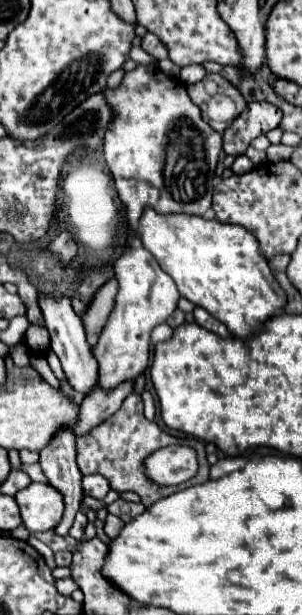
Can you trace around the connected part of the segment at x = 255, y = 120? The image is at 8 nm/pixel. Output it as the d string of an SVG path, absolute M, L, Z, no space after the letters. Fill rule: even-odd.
M267 101L247 103L245 111L223 131L223 151L227 155L243 155L251 139L279 127L281 109Z

